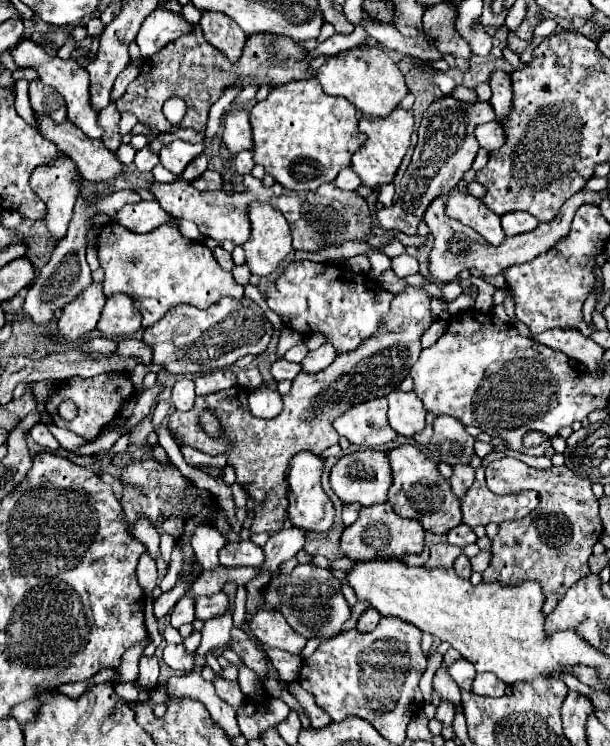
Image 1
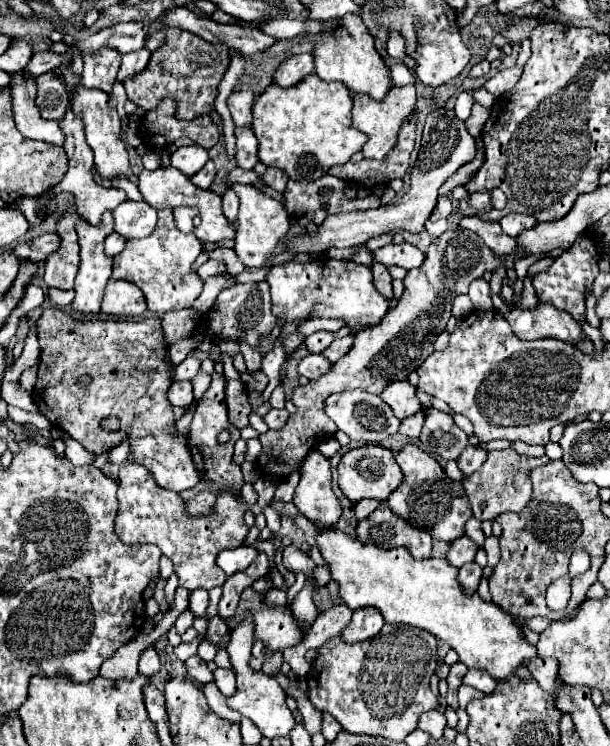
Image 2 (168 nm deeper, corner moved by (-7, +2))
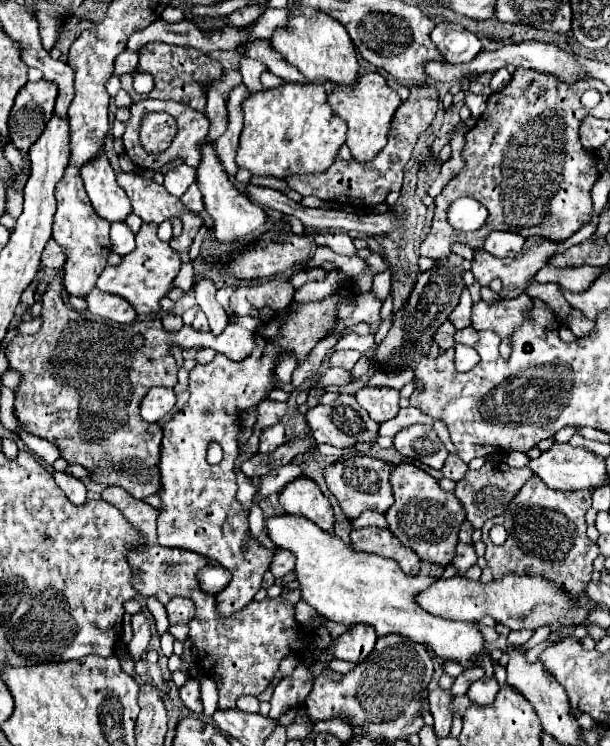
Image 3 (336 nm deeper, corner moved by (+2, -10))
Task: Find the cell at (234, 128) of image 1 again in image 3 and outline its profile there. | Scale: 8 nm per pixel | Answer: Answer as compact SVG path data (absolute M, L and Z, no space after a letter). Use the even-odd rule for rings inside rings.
M230 70L224 72L218 82L208 86L206 116L210 120L210 140L216 140L222 132L226 132L226 96L230 96L230 88L236 88L238 84L242 84L240 72Z

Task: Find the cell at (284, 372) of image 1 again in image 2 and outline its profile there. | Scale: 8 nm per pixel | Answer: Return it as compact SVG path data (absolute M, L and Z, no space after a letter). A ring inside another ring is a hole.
M309 354L307 358L301 360L299 374L309 380L317 380L319 376L327 374L331 368L333 368L333 362L329 362L323 354Z

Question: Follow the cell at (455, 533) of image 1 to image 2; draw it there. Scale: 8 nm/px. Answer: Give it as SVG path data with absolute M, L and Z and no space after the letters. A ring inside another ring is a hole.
M469 518L469 520L467 520L465 534L467 534L471 540L475 540L479 546L481 546L481 544L483 544L483 540L485 540L483 530L481 530L481 522L479 522L479 520L475 520L475 518Z

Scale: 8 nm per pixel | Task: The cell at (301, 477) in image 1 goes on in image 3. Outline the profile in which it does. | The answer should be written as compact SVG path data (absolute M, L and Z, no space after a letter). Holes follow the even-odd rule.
M298 476L280 492L280 504L286 514L304 516L312 520L318 528L332 532L334 512L328 498L320 492L318 484L306 476Z

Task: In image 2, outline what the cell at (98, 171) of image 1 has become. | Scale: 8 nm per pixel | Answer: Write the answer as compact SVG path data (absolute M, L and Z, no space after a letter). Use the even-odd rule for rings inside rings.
M15 72L11 74L9 92L17 130L31 140L45 140L55 146L63 146L63 132L59 124L55 120L43 120L35 108L35 80L25 78L23 72Z

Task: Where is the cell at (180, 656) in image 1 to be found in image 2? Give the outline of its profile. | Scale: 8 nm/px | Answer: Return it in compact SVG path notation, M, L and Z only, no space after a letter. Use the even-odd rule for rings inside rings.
M191 656L185 662L185 668L187 668L187 674L199 684L209 684L213 680L213 672L207 668L207 664L199 656Z

